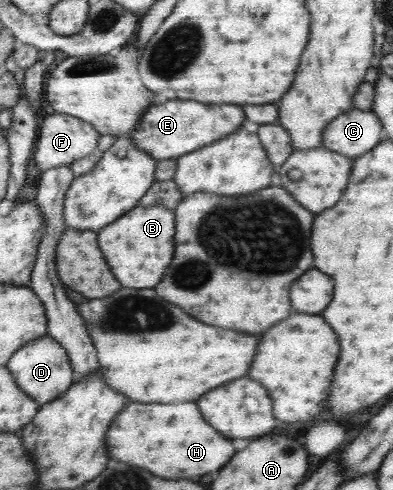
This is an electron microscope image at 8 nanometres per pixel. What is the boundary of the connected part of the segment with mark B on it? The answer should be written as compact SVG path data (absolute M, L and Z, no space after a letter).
M137 204L117 220L119 222L113 221L111 226L99 232L99 244L103 246L103 254L107 254L107 262L111 262L111 270L115 270L115 278L119 278L125 288L153 288L173 258L174 211Z

